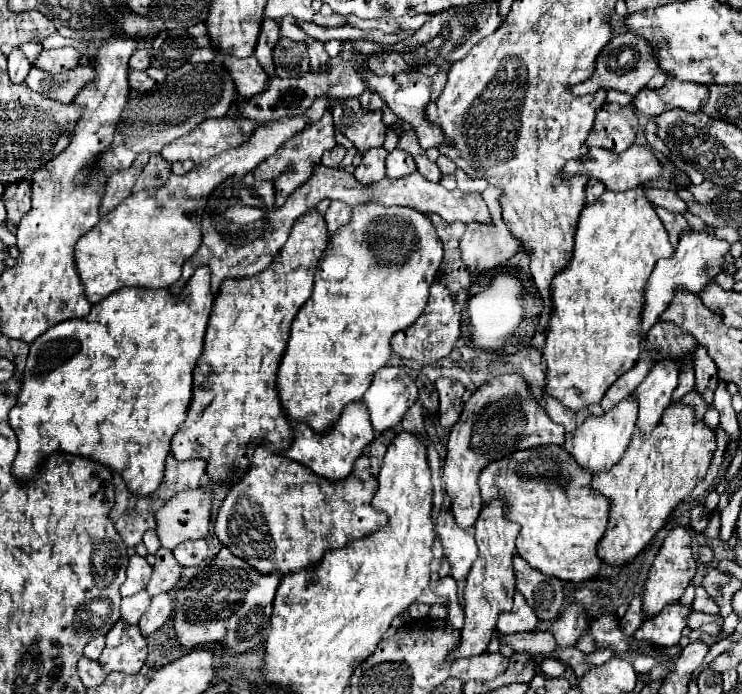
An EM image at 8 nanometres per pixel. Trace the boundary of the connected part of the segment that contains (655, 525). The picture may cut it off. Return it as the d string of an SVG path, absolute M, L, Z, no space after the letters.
M671 404L659 426L649 434L635 434L623 458L609 470L593 478L591 488L609 502L609 522L597 544L599 558L609 566L631 562L661 530L677 504L681 504L699 480L707 474L715 452L715 432L695 418L693 408Z

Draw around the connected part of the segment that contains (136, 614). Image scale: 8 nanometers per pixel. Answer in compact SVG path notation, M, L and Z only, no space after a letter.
M141 590L139 594L135 596L129 596L129 598L123 598L121 600L121 618L127 622L127 624L137 624L139 618L145 614L147 606L151 604L151 596Z

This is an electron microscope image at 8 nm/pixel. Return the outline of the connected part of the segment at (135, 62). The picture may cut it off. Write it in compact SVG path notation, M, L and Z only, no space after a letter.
M141 48L133 54L129 68L131 70L147 70L151 66L151 56L149 56L149 48Z

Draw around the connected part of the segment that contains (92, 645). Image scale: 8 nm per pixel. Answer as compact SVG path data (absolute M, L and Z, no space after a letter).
M99 636L95 640L91 640L87 646L85 646L85 658L91 658L91 660L97 660L101 656L101 650L105 646L105 638Z

